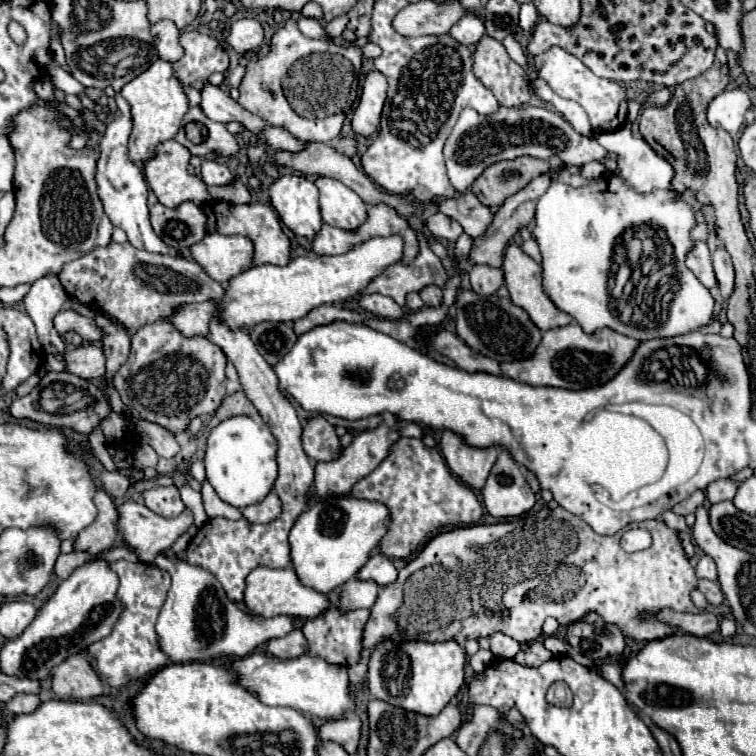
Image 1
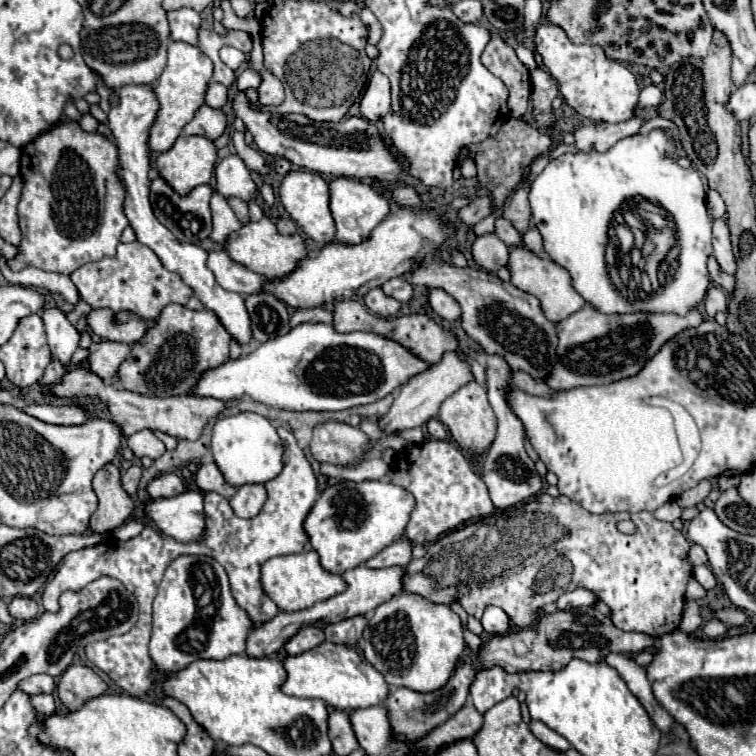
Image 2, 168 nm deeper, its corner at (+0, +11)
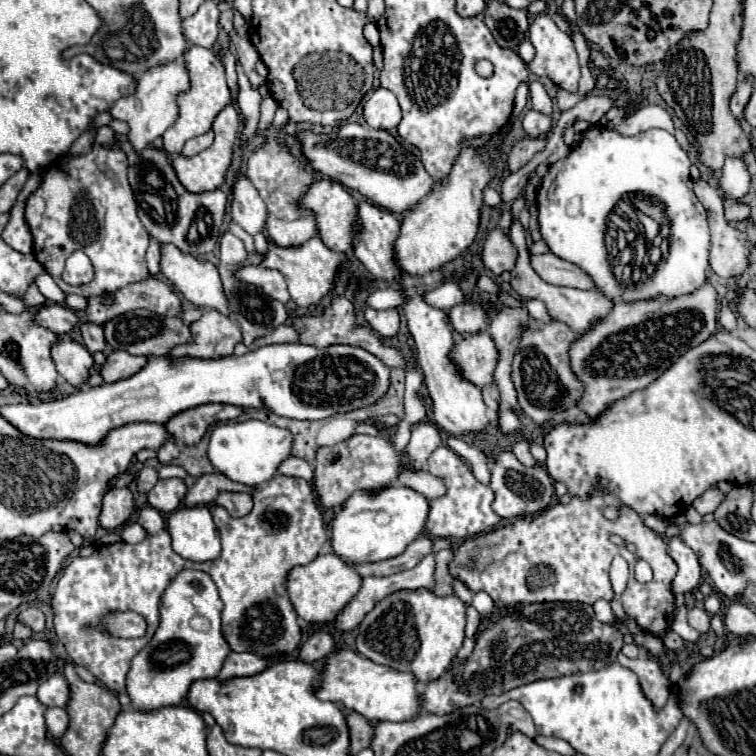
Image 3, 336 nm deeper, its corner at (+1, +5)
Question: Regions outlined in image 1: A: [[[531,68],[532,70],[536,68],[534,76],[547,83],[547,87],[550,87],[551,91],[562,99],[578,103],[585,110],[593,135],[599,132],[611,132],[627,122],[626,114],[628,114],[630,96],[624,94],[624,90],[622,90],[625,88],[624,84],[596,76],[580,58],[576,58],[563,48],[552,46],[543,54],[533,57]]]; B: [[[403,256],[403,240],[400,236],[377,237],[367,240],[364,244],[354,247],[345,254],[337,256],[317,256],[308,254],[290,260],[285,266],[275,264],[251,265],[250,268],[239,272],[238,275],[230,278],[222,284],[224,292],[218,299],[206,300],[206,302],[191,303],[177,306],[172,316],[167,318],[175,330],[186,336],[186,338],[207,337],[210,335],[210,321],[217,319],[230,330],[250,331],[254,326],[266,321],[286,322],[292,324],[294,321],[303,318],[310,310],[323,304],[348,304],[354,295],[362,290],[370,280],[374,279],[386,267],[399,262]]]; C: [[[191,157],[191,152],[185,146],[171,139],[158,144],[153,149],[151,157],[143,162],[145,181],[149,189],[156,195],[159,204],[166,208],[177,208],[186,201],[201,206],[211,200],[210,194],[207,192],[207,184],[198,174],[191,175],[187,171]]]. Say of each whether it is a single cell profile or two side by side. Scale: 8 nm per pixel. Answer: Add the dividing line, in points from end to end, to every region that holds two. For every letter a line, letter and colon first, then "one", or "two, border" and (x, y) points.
A: one
B: one
C: one

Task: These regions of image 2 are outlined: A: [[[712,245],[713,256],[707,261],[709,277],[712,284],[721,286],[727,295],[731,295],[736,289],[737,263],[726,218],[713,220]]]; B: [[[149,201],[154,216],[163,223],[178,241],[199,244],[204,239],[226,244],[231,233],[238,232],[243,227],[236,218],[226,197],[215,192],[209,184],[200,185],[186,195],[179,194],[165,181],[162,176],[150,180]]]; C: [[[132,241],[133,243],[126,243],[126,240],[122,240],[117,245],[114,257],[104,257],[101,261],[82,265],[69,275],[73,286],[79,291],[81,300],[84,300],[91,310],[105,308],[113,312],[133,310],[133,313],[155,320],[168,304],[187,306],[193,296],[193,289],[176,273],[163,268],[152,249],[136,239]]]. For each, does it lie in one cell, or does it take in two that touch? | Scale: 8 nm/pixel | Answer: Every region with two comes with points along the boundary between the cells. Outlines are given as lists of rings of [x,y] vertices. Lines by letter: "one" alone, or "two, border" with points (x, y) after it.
A: two, border (713, 256), (723, 271), (734, 274)
B: two, border (214, 191), (208, 202), (212, 221), (209, 237)
C: one

